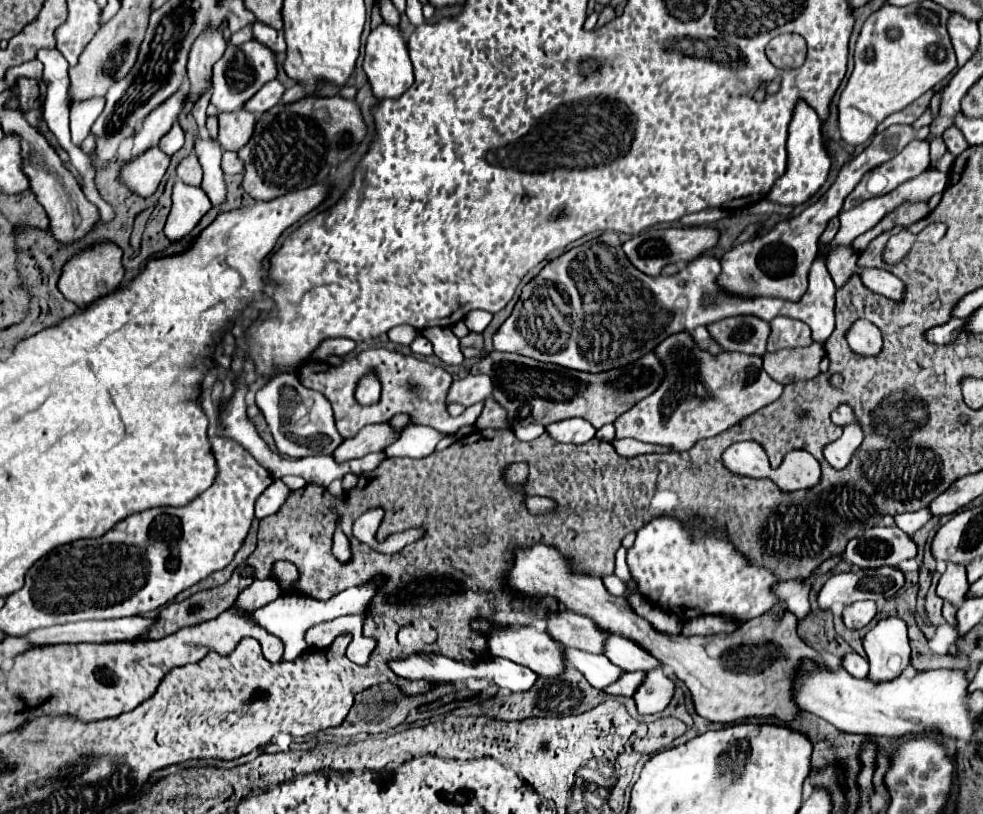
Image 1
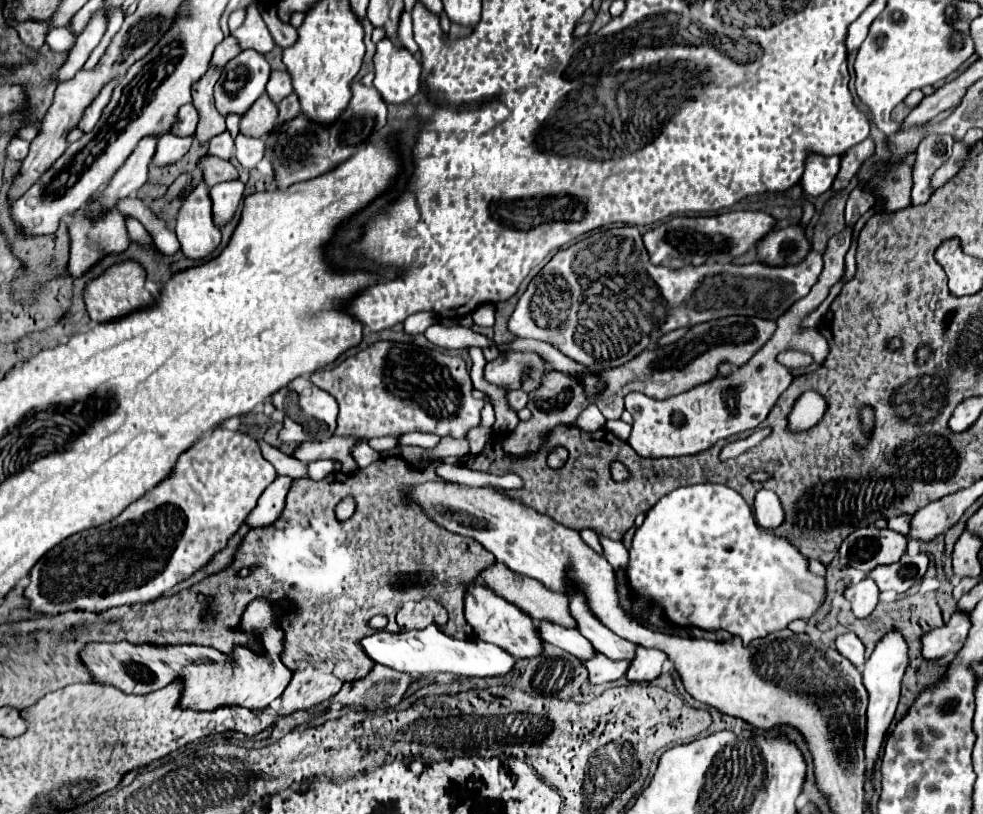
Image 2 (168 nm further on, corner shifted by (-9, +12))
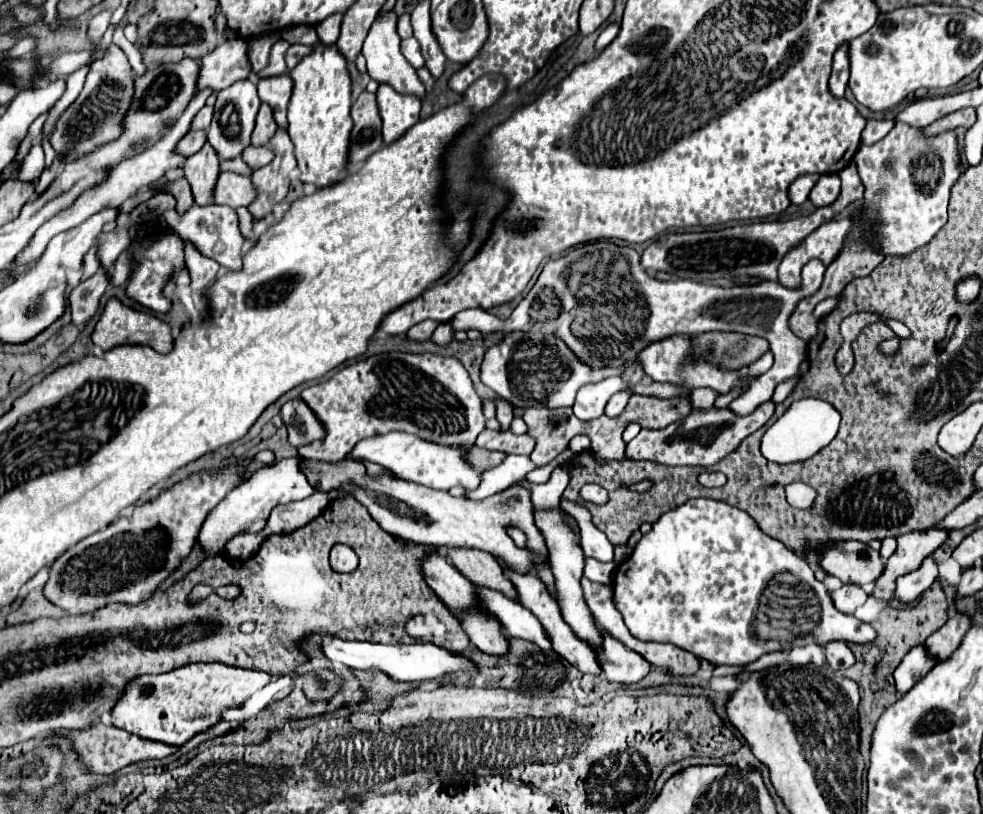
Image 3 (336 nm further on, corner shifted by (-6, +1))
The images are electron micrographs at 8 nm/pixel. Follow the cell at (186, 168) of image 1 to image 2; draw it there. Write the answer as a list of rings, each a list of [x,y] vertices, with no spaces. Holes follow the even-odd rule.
[[[210,154],[202,156],[198,160],[198,166],[196,166],[200,172],[202,172],[202,178],[208,186],[214,186],[218,182],[226,182],[226,180],[232,180],[238,176],[236,168],[228,162],[228,160],[222,160],[222,158],[210,158]]]

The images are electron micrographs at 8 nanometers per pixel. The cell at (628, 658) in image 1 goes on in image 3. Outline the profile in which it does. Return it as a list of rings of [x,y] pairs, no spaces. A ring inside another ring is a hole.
[[[535,509],[535,525],[543,533],[545,545],[549,549],[551,571],[555,575],[555,585],[557,585],[557,601],[559,601],[561,615],[563,615],[565,623],[575,631],[577,637],[581,637],[583,641],[589,641],[589,643],[593,643],[593,645],[599,647],[601,645],[599,629],[595,625],[595,619],[591,617],[591,611],[587,609],[587,603],[585,603],[583,591],[581,591],[581,583],[579,583],[581,577],[583,577],[585,555],[583,555],[583,549],[581,549],[581,543],[579,543],[575,531],[565,521],[565,515],[563,515],[561,509],[549,509],[549,511]]]

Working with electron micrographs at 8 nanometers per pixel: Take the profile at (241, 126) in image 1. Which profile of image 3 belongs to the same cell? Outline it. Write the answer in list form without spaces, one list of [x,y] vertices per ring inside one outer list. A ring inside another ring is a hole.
[[[261,103],[251,143],[253,145],[267,145],[267,141],[275,135],[275,131],[277,131],[277,123],[273,121],[273,111],[267,103]]]

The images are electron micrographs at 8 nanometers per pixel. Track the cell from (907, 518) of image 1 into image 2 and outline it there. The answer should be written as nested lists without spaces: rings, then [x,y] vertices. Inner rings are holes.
[[[900,514],[898,518],[890,518],[888,528],[902,532],[902,534],[908,534],[910,532],[910,518],[912,518],[912,514]]]

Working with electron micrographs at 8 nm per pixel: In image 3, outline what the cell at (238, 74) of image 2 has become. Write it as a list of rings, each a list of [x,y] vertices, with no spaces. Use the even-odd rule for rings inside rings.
[[[243,79],[233,83],[231,87],[223,89],[217,93],[217,103],[215,103],[215,115],[211,121],[211,127],[207,131],[207,141],[215,149],[215,153],[221,157],[221,161],[237,159],[241,157],[243,149],[251,145],[251,133],[255,127],[255,115],[259,111],[259,95],[257,95],[257,85],[251,79]]]

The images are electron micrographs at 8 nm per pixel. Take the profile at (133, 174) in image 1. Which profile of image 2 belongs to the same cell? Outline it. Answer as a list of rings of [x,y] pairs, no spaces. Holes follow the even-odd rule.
[[[162,134],[162,138],[158,140],[156,154],[154,154],[156,166],[168,166],[168,164],[178,162],[188,152],[190,144],[192,144],[190,136],[180,138],[174,134]]]

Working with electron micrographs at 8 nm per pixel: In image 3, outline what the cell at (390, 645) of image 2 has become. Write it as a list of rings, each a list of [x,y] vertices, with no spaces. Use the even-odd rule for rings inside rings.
[[[331,639],[327,645],[321,645],[323,655],[329,661],[343,663],[353,669],[375,669],[387,673],[395,681],[427,681],[437,679],[447,673],[455,671],[477,671],[477,665],[471,663],[467,657],[445,651],[433,643],[413,643],[413,645],[379,645],[379,643],[367,643],[367,641],[343,641],[343,639]]]

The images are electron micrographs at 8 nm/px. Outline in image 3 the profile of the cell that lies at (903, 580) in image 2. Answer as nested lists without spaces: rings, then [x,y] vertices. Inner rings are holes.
[[[931,555],[923,561],[923,565],[917,571],[907,573],[907,575],[897,579],[895,597],[903,603],[909,603],[909,601],[917,599],[925,589],[929,589],[933,585],[937,575],[939,575],[937,573],[937,563],[935,563],[935,557]]]

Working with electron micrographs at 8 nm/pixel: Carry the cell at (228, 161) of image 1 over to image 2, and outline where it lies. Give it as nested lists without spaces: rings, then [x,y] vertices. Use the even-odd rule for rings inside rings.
[[[238,134],[236,136],[236,150],[234,158],[242,168],[254,168],[264,158],[264,142],[262,138],[248,138]]]

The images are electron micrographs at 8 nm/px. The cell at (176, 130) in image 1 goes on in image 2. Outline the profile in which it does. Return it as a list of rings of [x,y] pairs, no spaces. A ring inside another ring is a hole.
[[[192,104],[182,106],[182,110],[178,110],[178,122],[174,122],[174,130],[170,130],[172,134],[178,136],[194,136],[198,124],[198,112],[194,110]]]

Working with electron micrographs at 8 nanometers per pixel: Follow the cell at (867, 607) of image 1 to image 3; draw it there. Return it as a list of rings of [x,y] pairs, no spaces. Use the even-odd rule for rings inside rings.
[[[843,585],[831,591],[831,599],[839,611],[853,615],[855,609],[867,601],[867,593],[859,585]]]

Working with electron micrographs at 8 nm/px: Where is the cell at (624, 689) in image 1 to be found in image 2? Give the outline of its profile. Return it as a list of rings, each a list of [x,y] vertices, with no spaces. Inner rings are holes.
[[[598,654],[594,660],[584,662],[590,674],[592,684],[604,684],[614,682],[626,676],[626,666],[630,666],[630,660],[610,660],[604,654]]]

